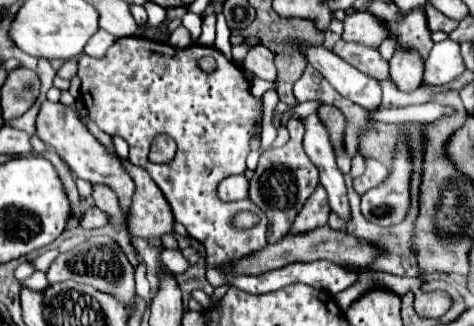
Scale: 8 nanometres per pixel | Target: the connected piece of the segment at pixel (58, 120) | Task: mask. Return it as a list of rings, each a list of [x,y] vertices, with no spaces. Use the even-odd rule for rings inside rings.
[[[44,102],[36,120],[36,134],[42,142],[54,146],[54,150],[58,152],[58,156],[70,166],[70,170],[76,174],[76,178],[88,180],[92,184],[104,184],[108,188],[112,188],[118,196],[120,202],[120,210],[122,214],[128,218],[130,216],[130,204],[132,204],[132,196],[134,196],[134,182],[128,174],[128,170],[122,166],[122,160],[118,158],[116,152],[110,152],[106,146],[102,146],[90,132],[88,128],[80,122],[76,110],[72,106],[64,106],[64,104],[54,104],[54,102]]]

